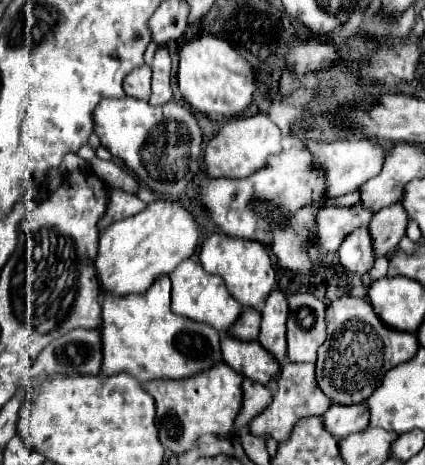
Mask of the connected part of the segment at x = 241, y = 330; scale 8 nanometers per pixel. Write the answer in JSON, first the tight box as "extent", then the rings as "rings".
{"extent":[231,307,261,341],"rings":[[[245,307],[243,315],[239,315],[239,323],[231,327],[231,337],[239,337],[241,341],[255,341],[259,335],[261,313],[257,309]]]}

